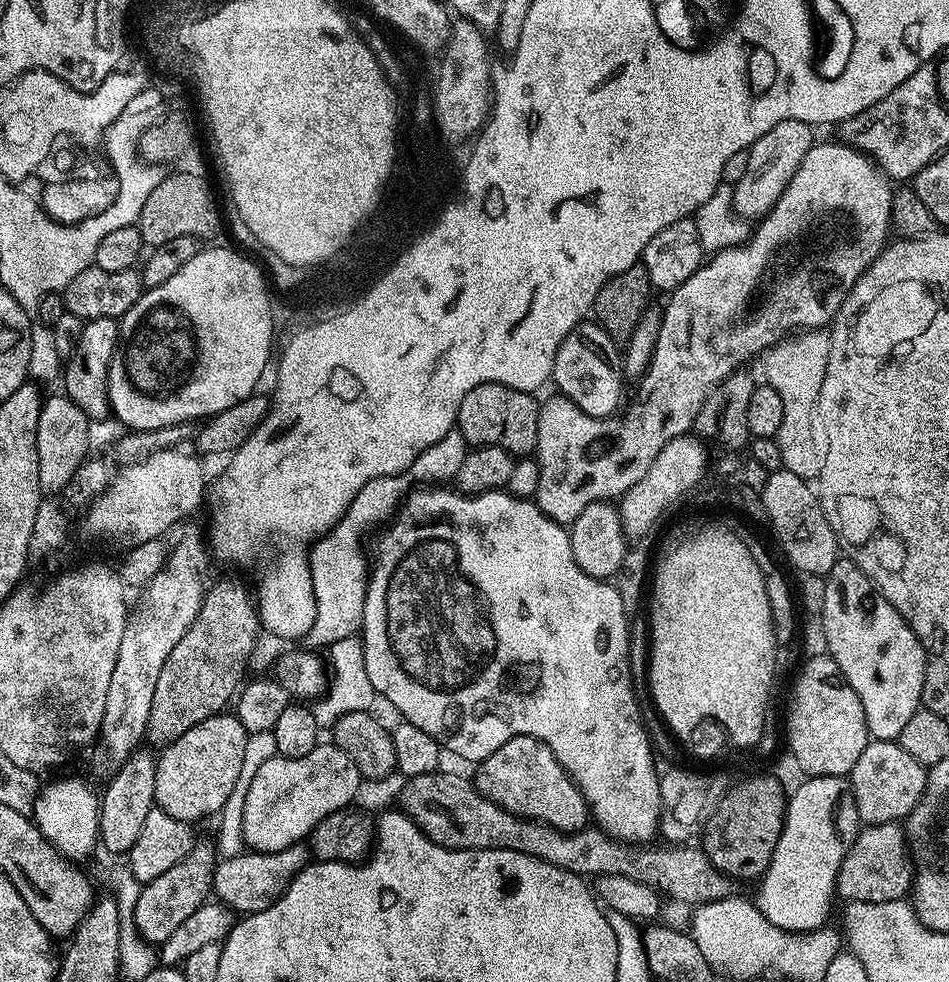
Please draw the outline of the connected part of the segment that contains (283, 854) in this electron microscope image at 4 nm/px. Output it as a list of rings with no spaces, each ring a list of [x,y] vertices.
[[[303,843],[293,844],[277,852],[254,852],[245,850],[238,856],[221,859],[212,879],[215,899],[236,914],[251,914],[266,910],[288,889],[296,873],[309,863],[310,852]]]

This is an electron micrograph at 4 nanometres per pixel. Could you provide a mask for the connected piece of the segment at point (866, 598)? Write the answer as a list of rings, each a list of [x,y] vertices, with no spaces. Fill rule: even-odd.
[[[847,558],[837,560],[827,574],[822,623],[824,623],[822,639],[826,645],[827,655],[831,656],[833,662],[840,667],[844,681],[851,686],[854,694],[858,694],[862,710],[866,714],[869,737],[873,740],[899,741],[906,722],[910,722],[910,718],[914,718],[914,714],[922,707],[920,695],[926,663],[924,645],[902,618],[902,614],[898,614],[898,610],[894,610],[894,606],[886,602],[886,598],[872,584],[870,577]]]

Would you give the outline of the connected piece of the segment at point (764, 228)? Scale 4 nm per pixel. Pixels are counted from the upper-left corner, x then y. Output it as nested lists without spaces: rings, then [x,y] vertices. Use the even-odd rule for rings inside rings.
[[[843,142],[835,143],[813,143],[812,149],[806,154],[806,158],[802,158],[794,178],[790,178],[786,190],[782,190],[782,198],[778,198],[776,205],[751,229],[748,239],[743,244],[737,244],[735,248],[723,248],[721,252],[709,255],[701,263],[697,272],[690,274],[690,278],[686,278],[686,282],[682,282],[677,288],[672,289],[667,297],[667,300],[669,299],[668,305],[665,306],[664,312],[662,311],[660,316],[658,342],[654,346],[654,354],[650,358],[644,375],[639,377],[637,384],[640,385],[637,386],[636,393],[633,394],[632,401],[628,404],[628,409],[626,409],[626,404],[623,411],[613,415],[611,418],[591,416],[580,409],[577,404],[570,402],[559,394],[552,394],[548,401],[543,401],[540,404],[538,438],[536,439],[536,450],[534,453],[534,459],[536,459],[537,466],[540,467],[540,473],[536,476],[534,503],[542,510],[542,514],[546,514],[554,522],[571,526],[578,518],[578,514],[582,514],[582,510],[586,510],[586,506],[590,506],[599,500],[612,502],[624,496],[636,482],[642,482],[642,478],[645,477],[647,470],[654,462],[654,458],[658,458],[660,451],[669,442],[679,436],[689,435],[693,431],[696,415],[700,413],[702,406],[708,401],[709,394],[727,376],[743,369],[745,367],[744,363],[751,356],[757,355],[756,357],[759,357],[767,352],[772,345],[780,343],[789,334],[795,333],[797,330],[820,330],[825,326],[831,325],[832,321],[835,320],[836,313],[840,311],[842,302],[848,296],[848,291],[858,282],[860,275],[874,263],[877,256],[884,251],[890,240],[888,231],[894,228],[894,191],[892,192],[891,187],[893,185],[890,183],[889,178],[876,165],[876,161],[872,157],[864,155],[857,148],[852,148]]]

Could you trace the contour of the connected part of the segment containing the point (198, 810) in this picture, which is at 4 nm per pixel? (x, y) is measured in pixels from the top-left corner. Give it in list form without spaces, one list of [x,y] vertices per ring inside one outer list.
[[[221,714],[190,726],[186,734],[171,741],[161,751],[165,752],[156,756],[155,807],[170,814],[170,818],[189,822],[219,814],[226,806],[226,798],[230,798],[230,790],[234,790],[234,782],[238,782],[248,733],[235,714]]]

